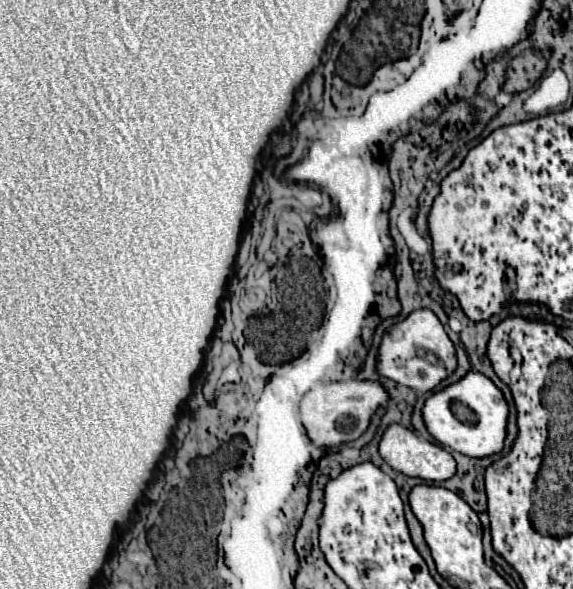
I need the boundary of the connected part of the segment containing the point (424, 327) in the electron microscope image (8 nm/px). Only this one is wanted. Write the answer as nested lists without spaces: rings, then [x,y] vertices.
[[[416,310],[390,328],[378,352],[378,374],[418,392],[434,390],[442,380],[454,374],[456,366],[456,348],[432,310]]]

